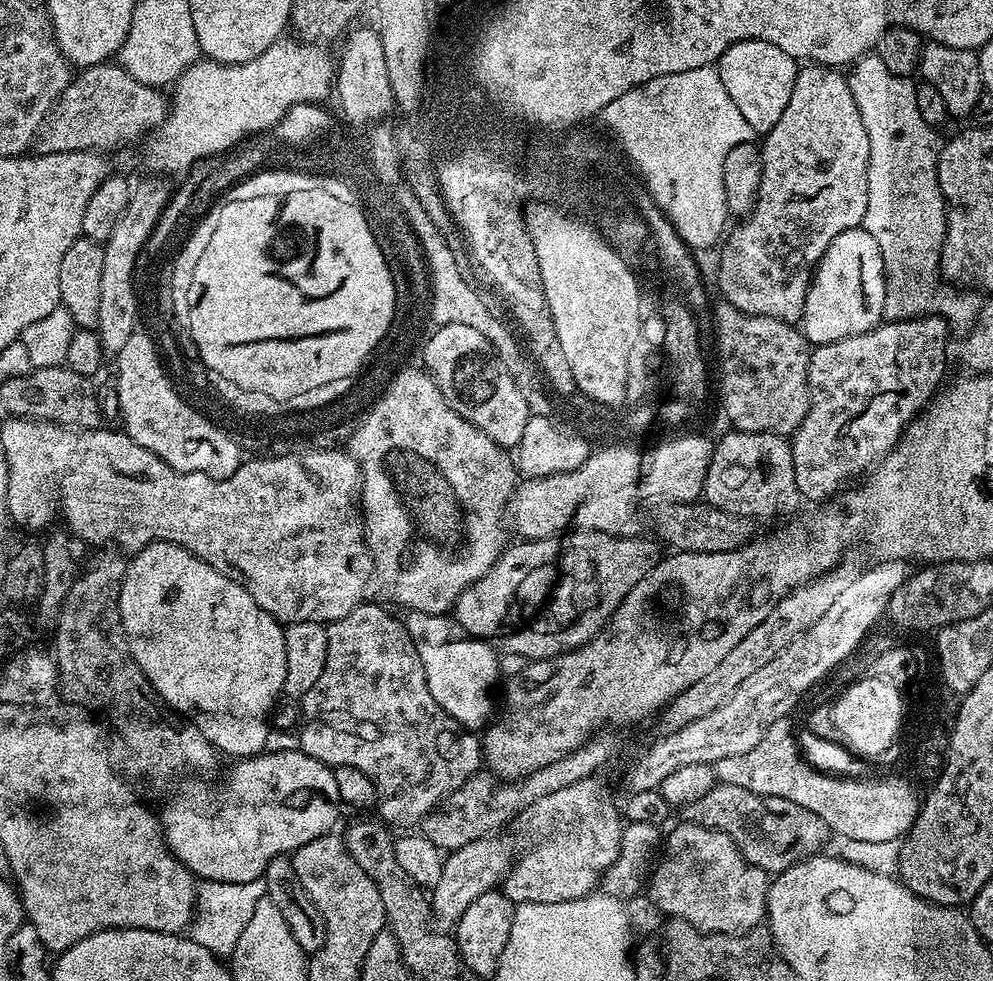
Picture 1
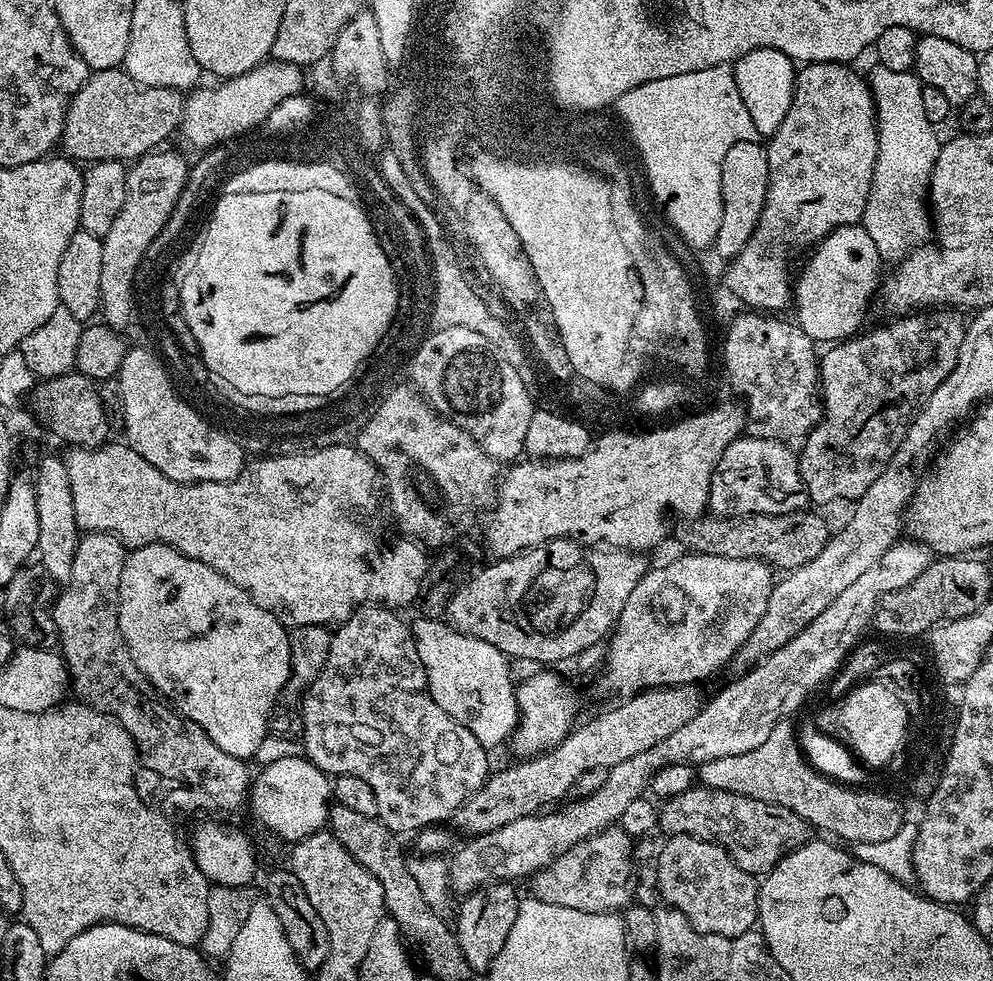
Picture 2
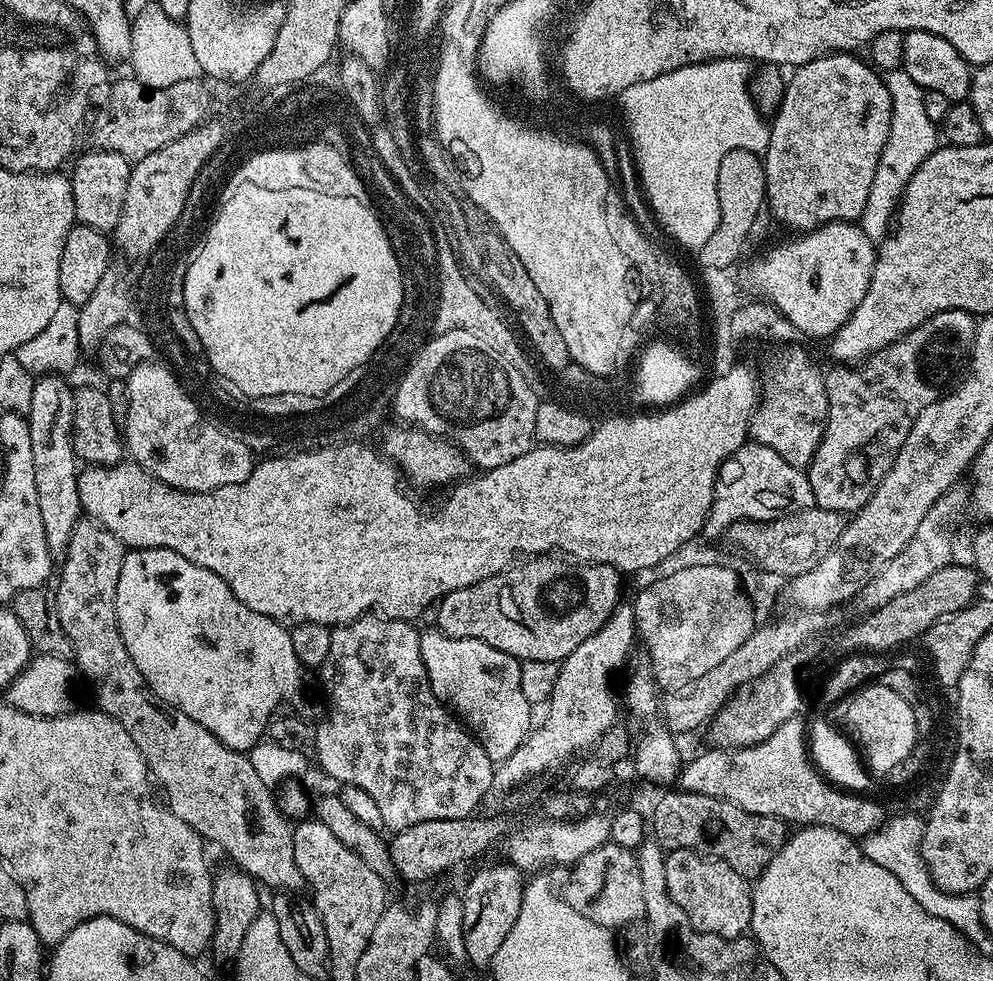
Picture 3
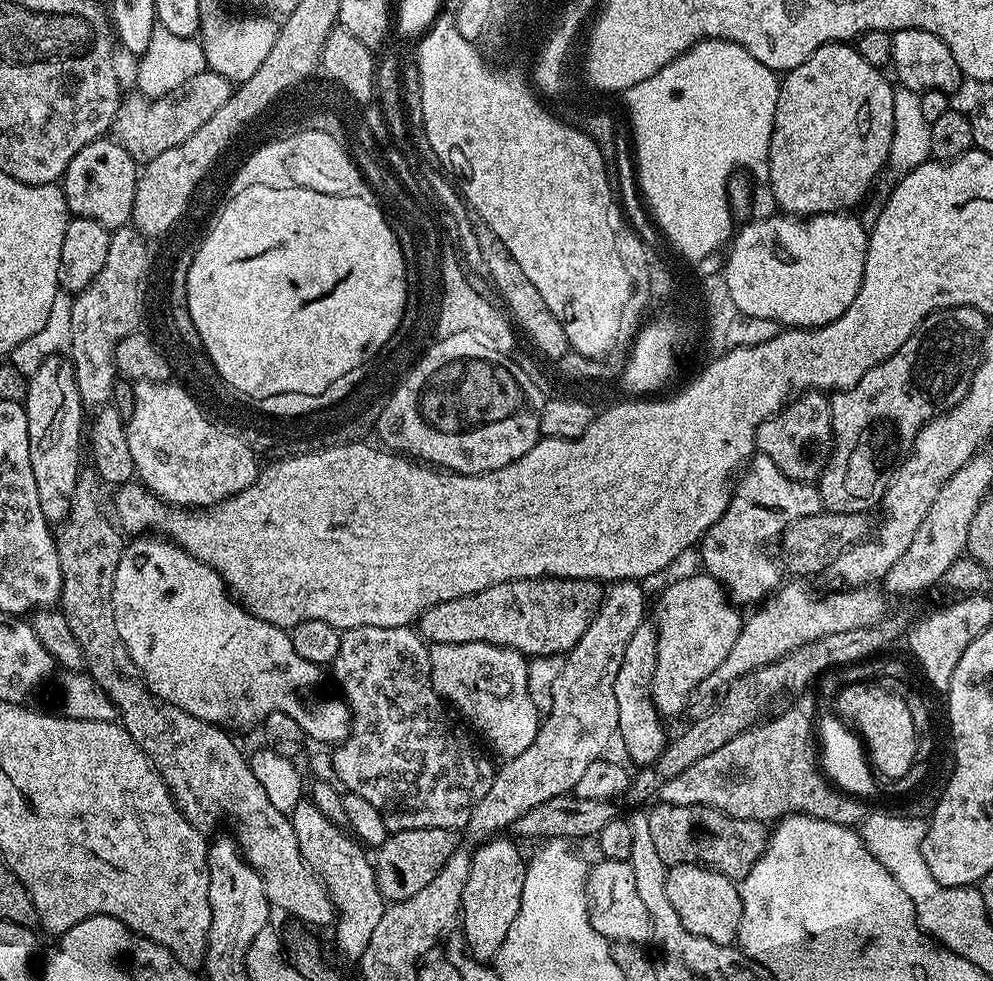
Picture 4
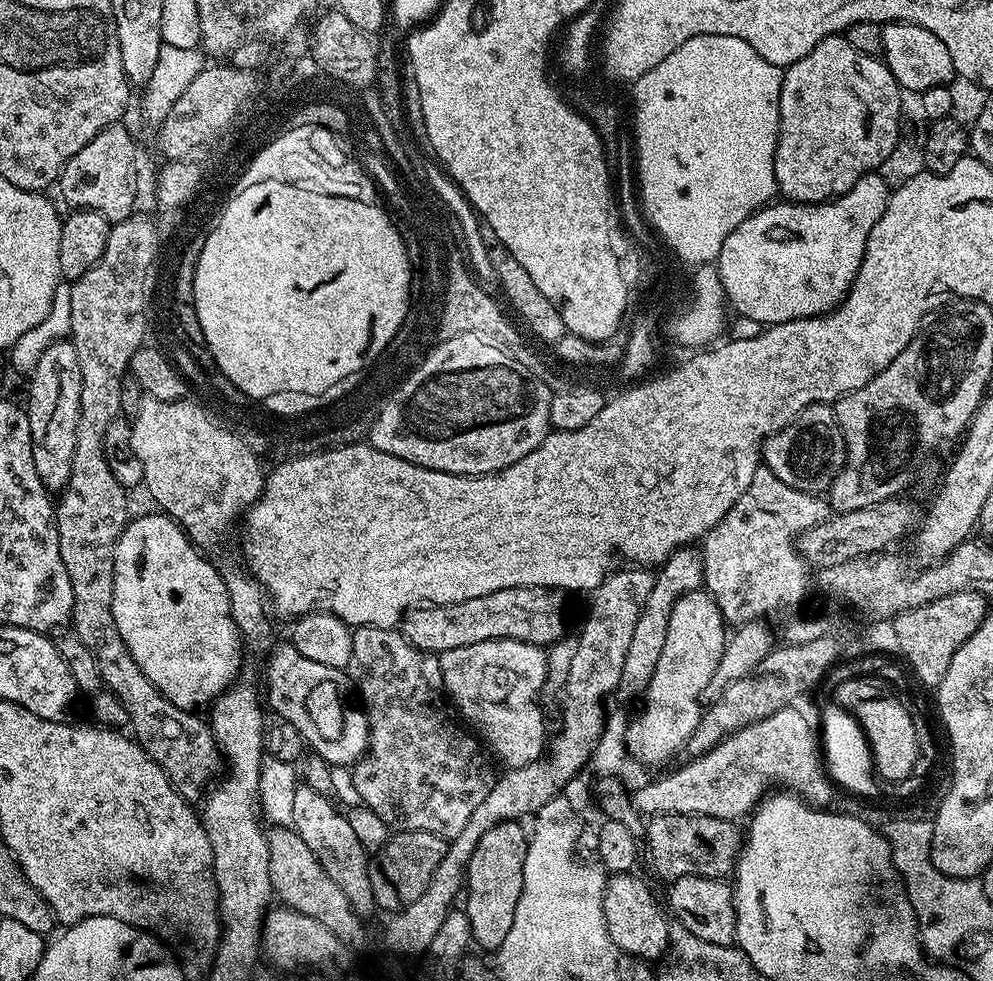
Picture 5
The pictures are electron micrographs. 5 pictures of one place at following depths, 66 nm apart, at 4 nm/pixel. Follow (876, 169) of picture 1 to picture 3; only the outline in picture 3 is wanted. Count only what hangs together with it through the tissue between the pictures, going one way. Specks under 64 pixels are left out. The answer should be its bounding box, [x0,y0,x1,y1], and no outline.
[858,70,938,242]

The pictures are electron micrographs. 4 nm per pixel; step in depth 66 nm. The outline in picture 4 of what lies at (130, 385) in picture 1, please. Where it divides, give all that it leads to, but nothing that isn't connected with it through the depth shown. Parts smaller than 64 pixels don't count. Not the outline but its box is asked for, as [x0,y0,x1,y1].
[126,380,255,510]

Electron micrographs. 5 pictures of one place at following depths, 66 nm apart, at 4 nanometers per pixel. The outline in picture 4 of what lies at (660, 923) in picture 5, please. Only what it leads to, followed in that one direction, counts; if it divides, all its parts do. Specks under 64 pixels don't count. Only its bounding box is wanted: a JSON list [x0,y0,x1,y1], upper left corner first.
[588,859,652,945]

